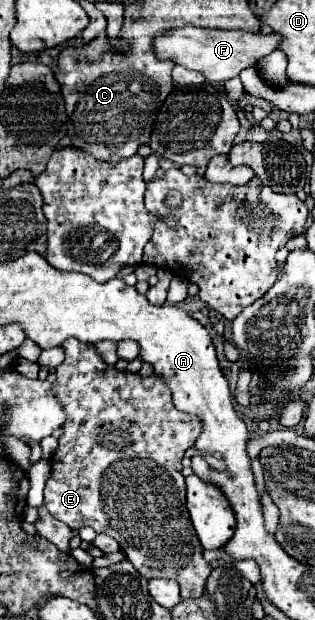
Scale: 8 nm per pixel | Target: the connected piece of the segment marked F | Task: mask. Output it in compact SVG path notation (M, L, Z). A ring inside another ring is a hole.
M177 28L173 32L167 32L163 36L155 38L155 52L163 60L175 60L177 64L197 70L207 76L209 82L225 82L235 76L243 68L255 66L261 58L269 56L273 50L277 50L281 44L279 34L253 34L253 32L243 32L243 30L203 30L203 28Z

